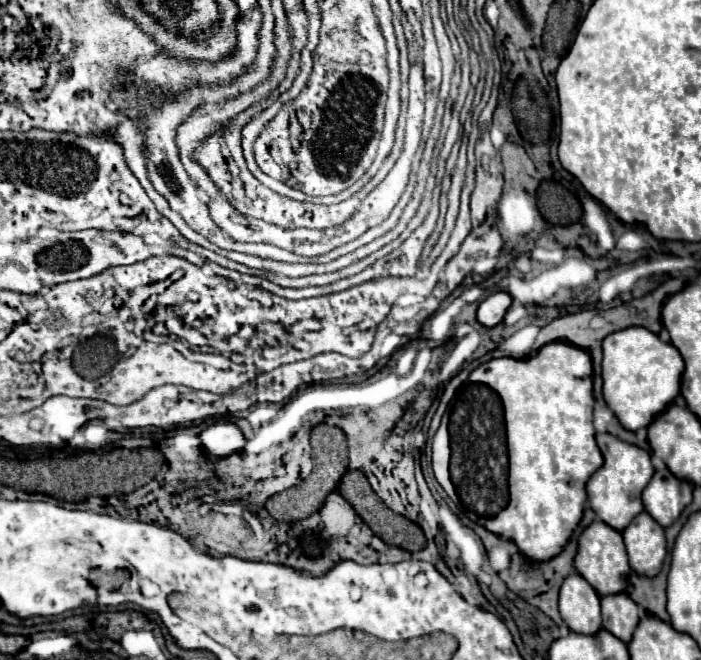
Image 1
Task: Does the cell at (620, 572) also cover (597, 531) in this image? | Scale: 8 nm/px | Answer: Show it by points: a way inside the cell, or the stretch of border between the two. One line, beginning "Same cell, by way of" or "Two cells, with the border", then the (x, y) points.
Same cell, by way of (623, 565)

